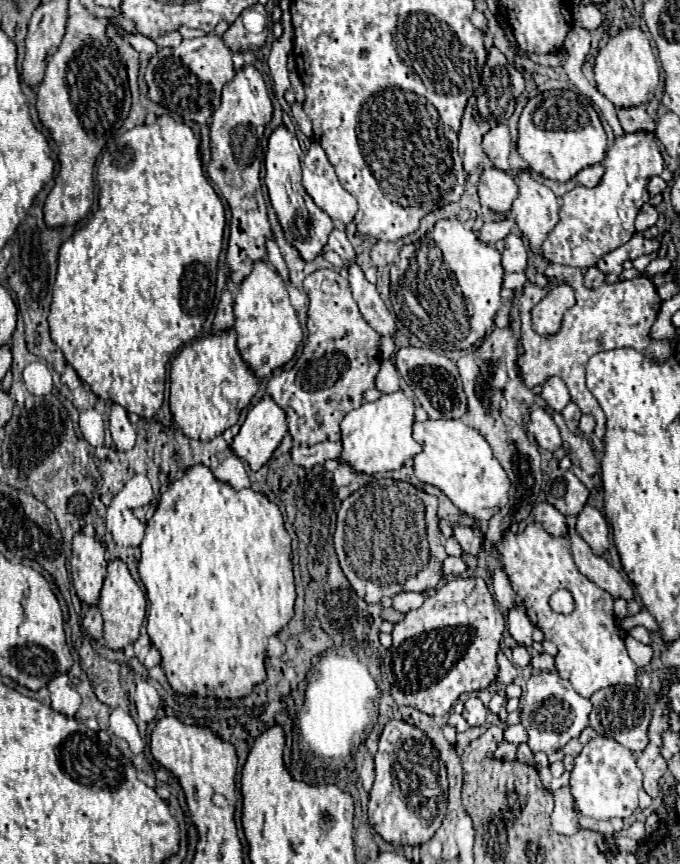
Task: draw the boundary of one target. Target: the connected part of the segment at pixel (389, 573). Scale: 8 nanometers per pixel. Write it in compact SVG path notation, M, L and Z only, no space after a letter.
M380 478L356 490L338 512L334 550L354 592L368 604L400 592L426 592L442 578L446 538L438 530L438 500L408 482Z

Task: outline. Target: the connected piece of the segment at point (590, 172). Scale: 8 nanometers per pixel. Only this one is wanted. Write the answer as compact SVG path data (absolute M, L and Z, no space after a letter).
M594 164L594 166L588 166L584 168L576 178L582 186L586 188L594 188L600 180L602 180L602 174L604 174L604 166L602 164Z

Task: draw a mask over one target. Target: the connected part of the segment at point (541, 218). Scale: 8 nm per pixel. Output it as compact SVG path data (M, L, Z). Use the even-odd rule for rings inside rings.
M528 172L518 174L520 194L512 204L512 214L534 254L542 254L542 242L558 224L558 198L550 188L536 182Z

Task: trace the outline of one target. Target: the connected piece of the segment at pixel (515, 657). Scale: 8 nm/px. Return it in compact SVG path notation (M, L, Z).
M518 646L518 648L514 648L512 650L512 662L514 662L514 666L518 666L518 668L526 668L528 664L530 664L530 654L528 654L528 650L526 648L522 648L522 646Z

